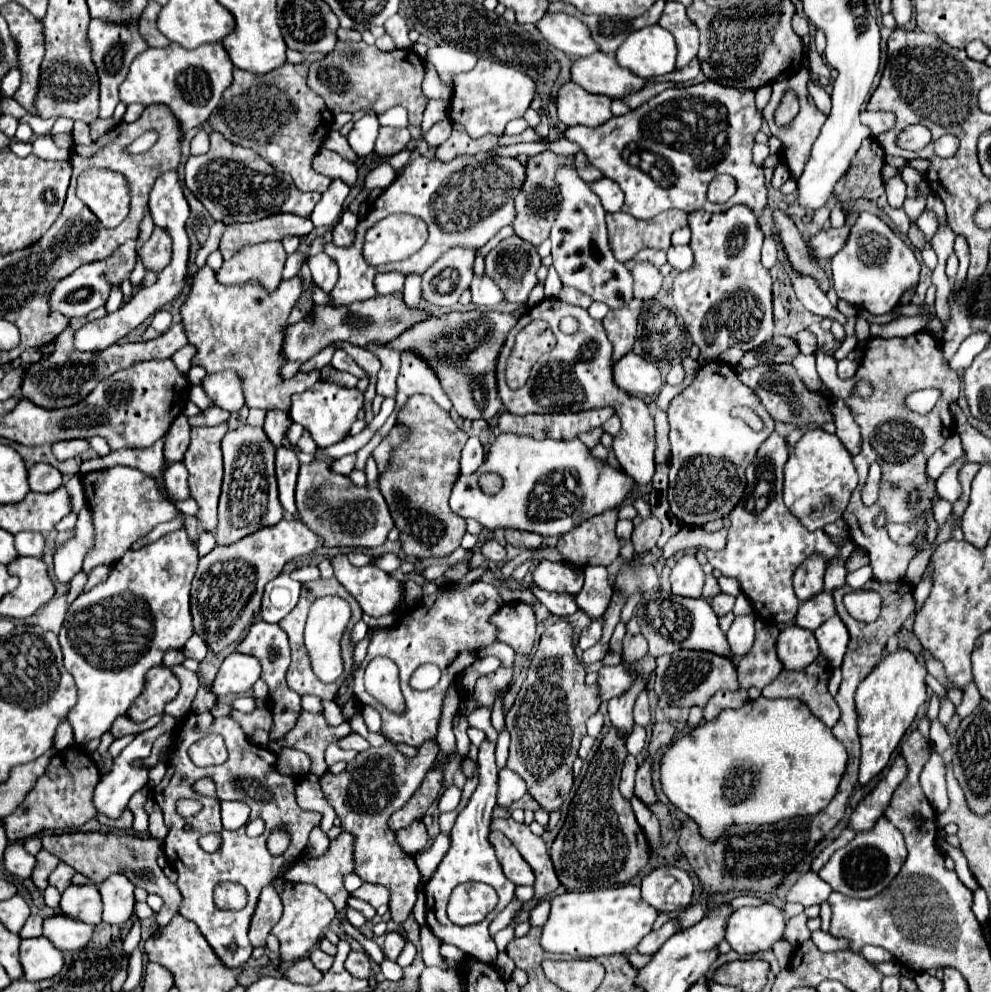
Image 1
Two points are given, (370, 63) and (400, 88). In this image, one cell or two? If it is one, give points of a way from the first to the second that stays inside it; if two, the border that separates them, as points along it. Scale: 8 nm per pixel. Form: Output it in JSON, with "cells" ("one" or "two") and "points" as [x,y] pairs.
{"cells":"one","points":[[382,82]]}

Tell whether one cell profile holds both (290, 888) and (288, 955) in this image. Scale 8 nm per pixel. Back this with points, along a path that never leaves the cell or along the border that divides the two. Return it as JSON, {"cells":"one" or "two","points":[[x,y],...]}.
{"cells":"one","points":[[300,918],[290,952]]}

